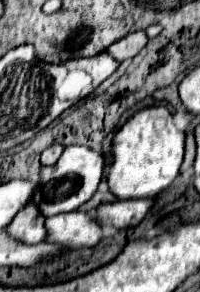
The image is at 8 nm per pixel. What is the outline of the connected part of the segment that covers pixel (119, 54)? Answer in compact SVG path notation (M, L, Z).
M136 31L136 33L130 33L124 39L116 41L114 45L110 45L108 53L116 61L126 61L126 59L132 59L134 55L138 55L142 51L142 47L146 45L146 41L148 41L146 31Z

